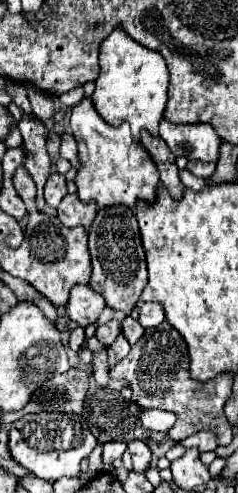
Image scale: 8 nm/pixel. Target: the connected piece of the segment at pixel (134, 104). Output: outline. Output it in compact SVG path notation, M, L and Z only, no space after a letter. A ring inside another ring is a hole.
M114 29L100 45L100 75L96 79L92 101L106 123L120 125L122 121L128 121L132 137L138 141L142 129L158 135L158 125L166 107L168 79L166 61L158 51L132 41L122 29Z

